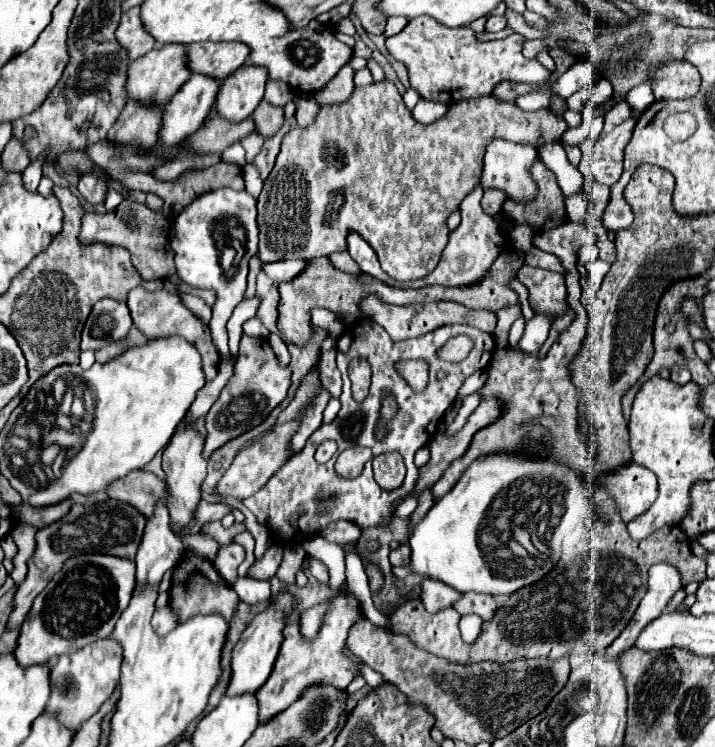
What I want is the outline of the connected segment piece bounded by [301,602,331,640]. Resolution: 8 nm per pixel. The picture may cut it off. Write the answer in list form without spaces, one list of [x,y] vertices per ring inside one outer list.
[[[331,602],[313,606],[311,610],[307,610],[307,612],[301,616],[301,632],[303,632],[309,640],[313,640],[315,634],[317,634],[317,630],[321,628],[321,620],[323,620],[323,614],[325,614],[325,610],[329,608],[329,604],[331,604]]]

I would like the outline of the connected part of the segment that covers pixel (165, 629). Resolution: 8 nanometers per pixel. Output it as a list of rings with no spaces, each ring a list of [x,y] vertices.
[[[167,604],[167,606],[159,608],[159,610],[153,614],[151,624],[153,624],[153,630],[155,630],[157,634],[165,636],[165,634],[169,634],[173,628],[177,628],[179,620],[177,620],[177,614],[175,614],[175,612],[169,608],[169,604]]]

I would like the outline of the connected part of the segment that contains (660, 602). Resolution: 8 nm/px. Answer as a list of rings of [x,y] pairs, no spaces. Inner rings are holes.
[[[669,562],[653,564],[649,568],[649,588],[647,588],[647,594],[643,596],[643,600],[641,600],[637,612],[633,614],[631,622],[627,624],[627,628],[607,648],[607,656],[609,658],[617,658],[625,650],[629,650],[635,644],[639,632],[645,628],[645,624],[649,624],[649,620],[655,620],[663,612],[667,602],[673,598],[673,594],[681,586],[683,586],[681,584],[681,576],[679,576],[675,566],[671,566]]]

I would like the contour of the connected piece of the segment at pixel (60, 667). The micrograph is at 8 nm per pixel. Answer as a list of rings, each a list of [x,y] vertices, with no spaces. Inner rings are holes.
[[[111,638],[95,640],[93,644],[73,654],[57,658],[51,668],[53,692],[49,696],[49,704],[45,712],[59,714],[59,720],[67,728],[77,730],[111,696],[111,692],[119,682],[119,668],[121,668],[121,644]]]

